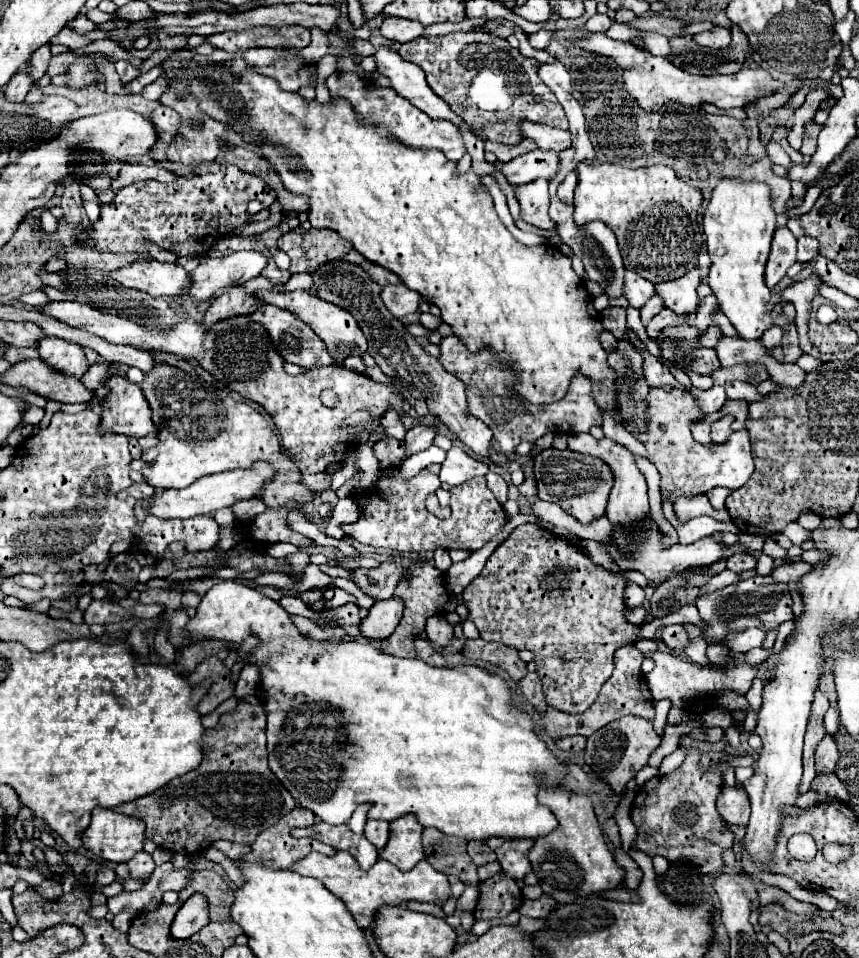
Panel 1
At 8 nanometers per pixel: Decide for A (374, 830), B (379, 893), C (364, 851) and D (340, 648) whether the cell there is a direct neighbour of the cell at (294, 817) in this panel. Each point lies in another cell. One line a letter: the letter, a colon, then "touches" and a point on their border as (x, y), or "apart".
A: apart
B: touches (309, 853)
C: touches (312, 837)
D: touches (309, 810)

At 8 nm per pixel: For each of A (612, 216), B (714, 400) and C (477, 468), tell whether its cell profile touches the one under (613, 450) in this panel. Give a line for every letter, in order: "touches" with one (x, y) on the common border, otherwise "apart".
A: apart
B: apart
C: apart

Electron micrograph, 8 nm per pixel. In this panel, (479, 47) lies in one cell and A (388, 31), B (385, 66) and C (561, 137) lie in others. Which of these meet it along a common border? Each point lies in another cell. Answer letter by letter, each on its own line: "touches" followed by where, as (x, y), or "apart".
A: touches (412, 39)
B: touches (431, 88)
C: touches (540, 123)

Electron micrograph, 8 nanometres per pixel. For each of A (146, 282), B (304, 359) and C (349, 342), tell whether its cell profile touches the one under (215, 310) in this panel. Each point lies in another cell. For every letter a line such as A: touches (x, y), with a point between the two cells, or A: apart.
A: apart
B: touches (256, 309)
C: touches (257, 297)

